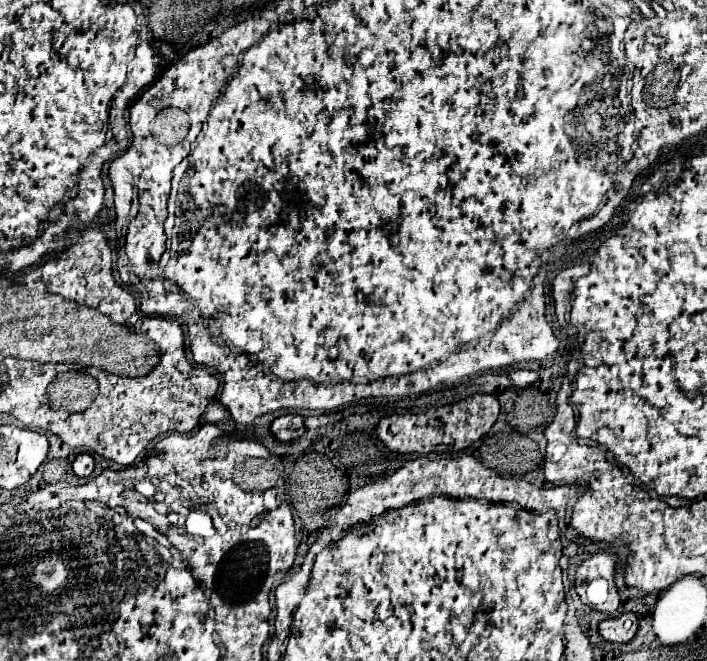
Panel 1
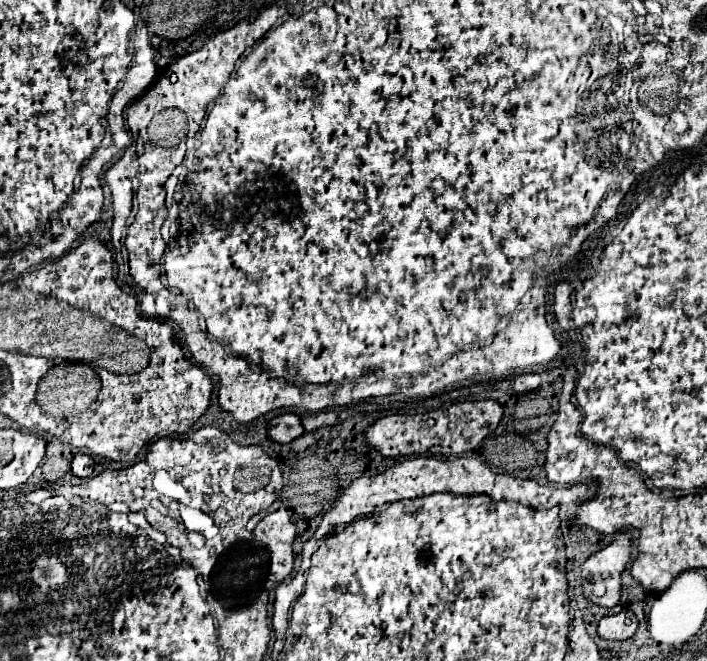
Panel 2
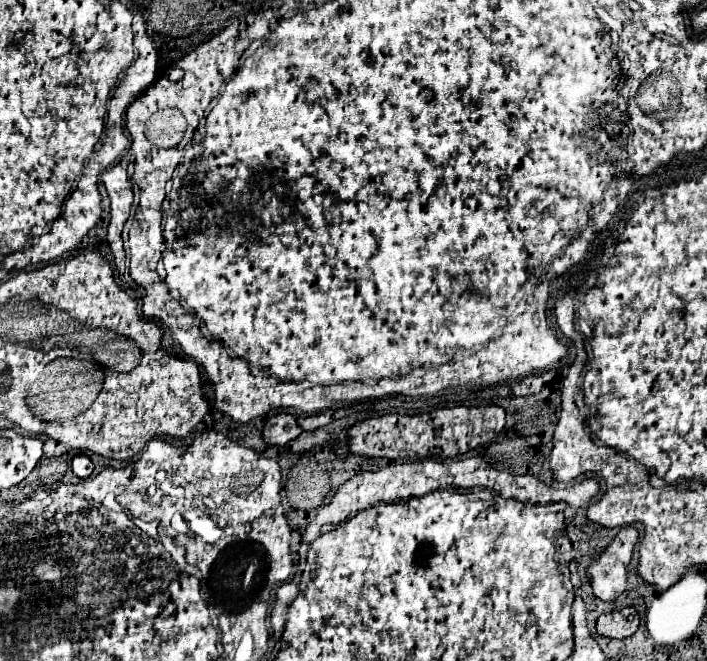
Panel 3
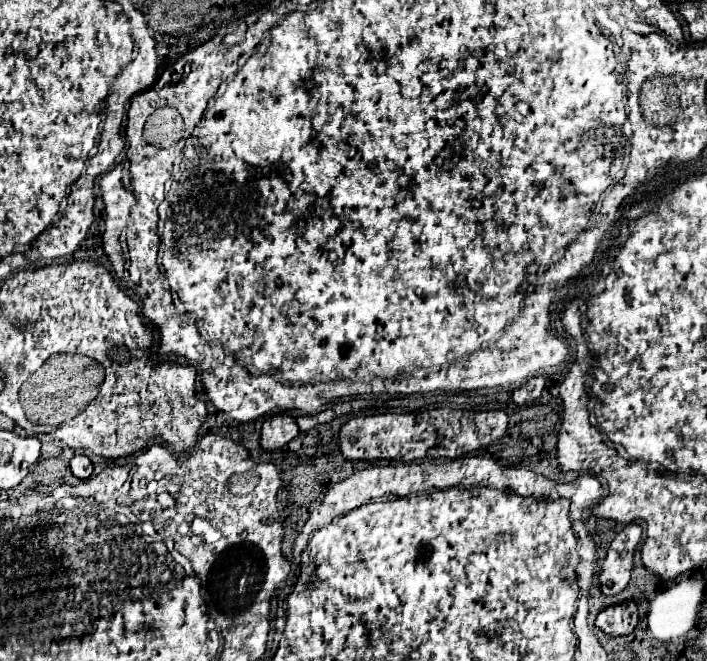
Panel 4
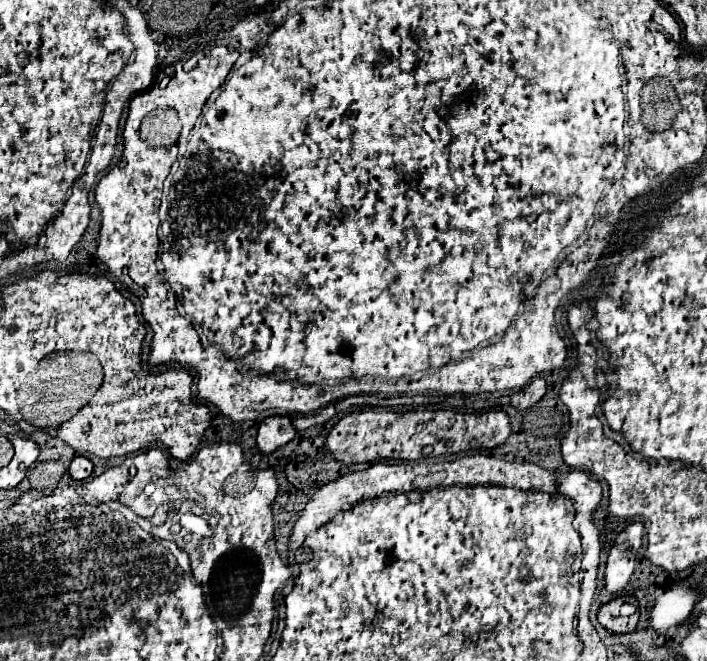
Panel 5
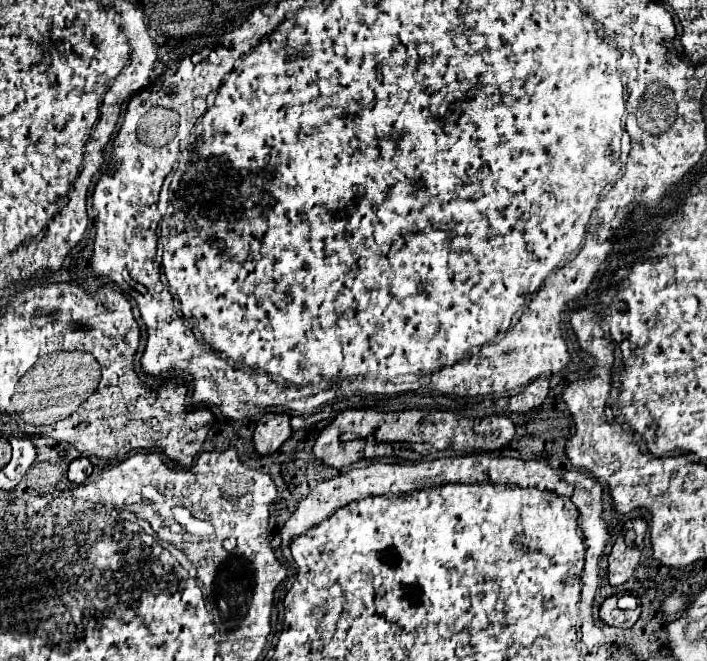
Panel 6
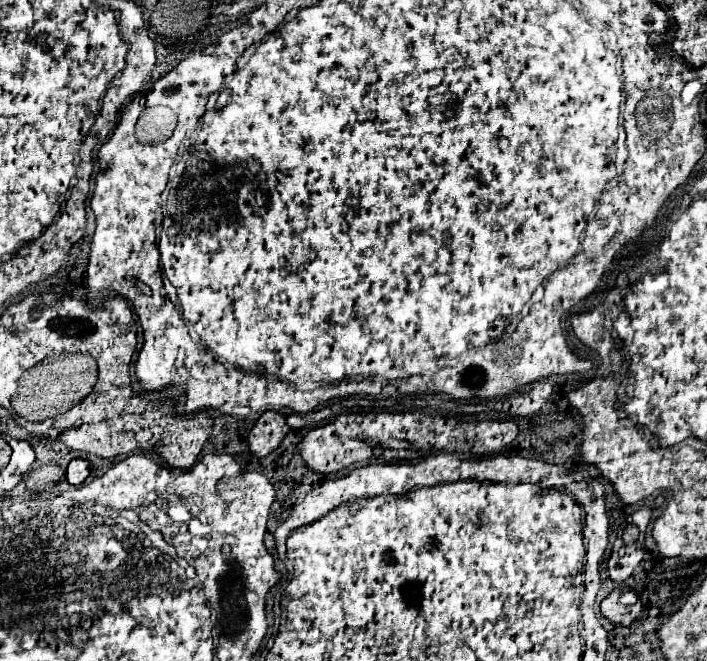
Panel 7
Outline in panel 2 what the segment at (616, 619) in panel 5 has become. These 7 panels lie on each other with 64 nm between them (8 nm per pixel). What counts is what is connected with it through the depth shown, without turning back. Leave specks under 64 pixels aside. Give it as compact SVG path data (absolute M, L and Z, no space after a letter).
M618 612L604 616L598 624L598 634L606 640L628 640L636 634L638 618L634 612Z

